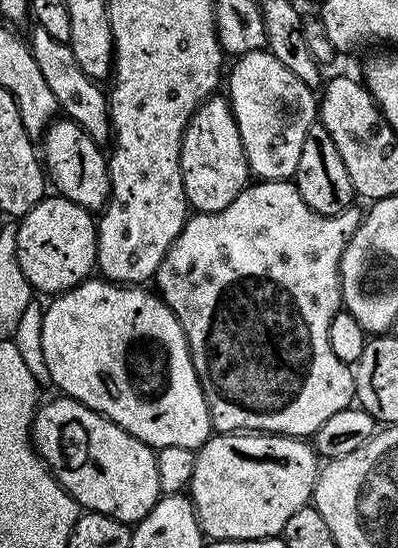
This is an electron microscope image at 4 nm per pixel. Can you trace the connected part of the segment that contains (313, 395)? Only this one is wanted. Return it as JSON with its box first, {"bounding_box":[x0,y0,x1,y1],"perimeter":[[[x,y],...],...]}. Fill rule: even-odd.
{"bounding_box":[154,180,361,438],"perimeter":[[[259,180],[258,182],[248,183],[241,194],[237,194],[237,198],[233,198],[233,202],[229,202],[229,206],[225,206],[225,210],[220,212],[195,212],[187,221],[187,225],[181,230],[181,234],[177,234],[177,238],[173,242],[173,246],[169,246],[169,254],[165,254],[165,258],[161,262],[159,271],[156,272],[154,283],[159,284],[157,287],[158,295],[162,296],[163,301],[169,306],[169,310],[173,310],[173,314],[181,322],[181,326],[185,330],[185,338],[189,346],[189,354],[193,358],[193,366],[197,370],[197,378],[203,387],[205,394],[205,402],[209,406],[209,414],[211,415],[211,427],[216,433],[225,432],[269,432],[277,436],[297,436],[300,438],[314,437],[316,430],[321,426],[325,426],[325,421],[333,418],[333,414],[337,414],[337,410],[345,410],[352,407],[355,400],[355,378],[352,369],[345,363],[341,362],[341,358],[337,358],[337,354],[333,354],[333,346],[329,346],[329,322],[333,322],[333,318],[341,310],[341,297],[339,294],[339,263],[341,262],[341,254],[345,250],[345,246],[349,242],[349,238],[357,230],[361,219],[361,212],[358,207],[352,206],[344,210],[336,216],[326,216],[325,214],[317,214],[309,206],[305,206],[305,198],[301,198],[301,194],[295,188],[291,180]]]}

